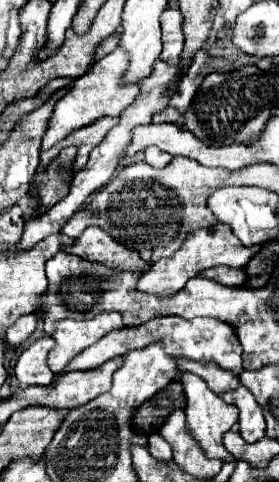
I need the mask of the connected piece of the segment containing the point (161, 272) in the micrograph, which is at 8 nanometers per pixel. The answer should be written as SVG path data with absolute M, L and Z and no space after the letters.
M219 222L213 228L199 228L197 232L191 232L187 236L183 246L173 256L161 258L159 262L151 264L151 270L139 278L137 290L147 292L147 294L155 294L155 296L173 296L187 284L187 280L199 276L201 270L213 268L213 266L219 266L219 264L225 264L225 266L231 266L231 268L245 268L249 264L249 260L259 250L261 250L261 246L253 246L253 248L243 246L239 242L239 238L229 230L227 224Z

